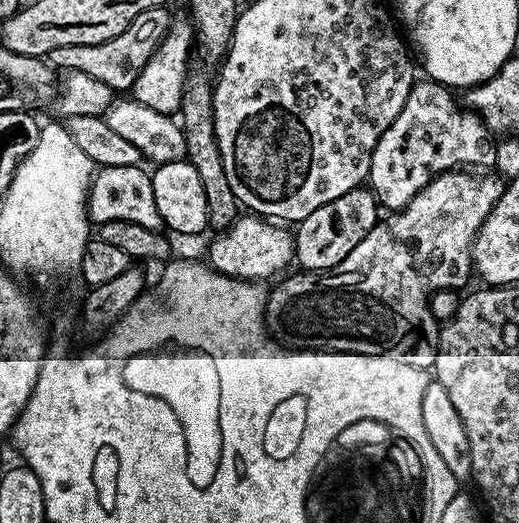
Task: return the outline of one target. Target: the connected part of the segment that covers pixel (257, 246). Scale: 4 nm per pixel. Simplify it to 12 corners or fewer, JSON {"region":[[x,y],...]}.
{"region":[[238,215],[212,237],[207,263],[265,282],[295,260],[288,227]]}

